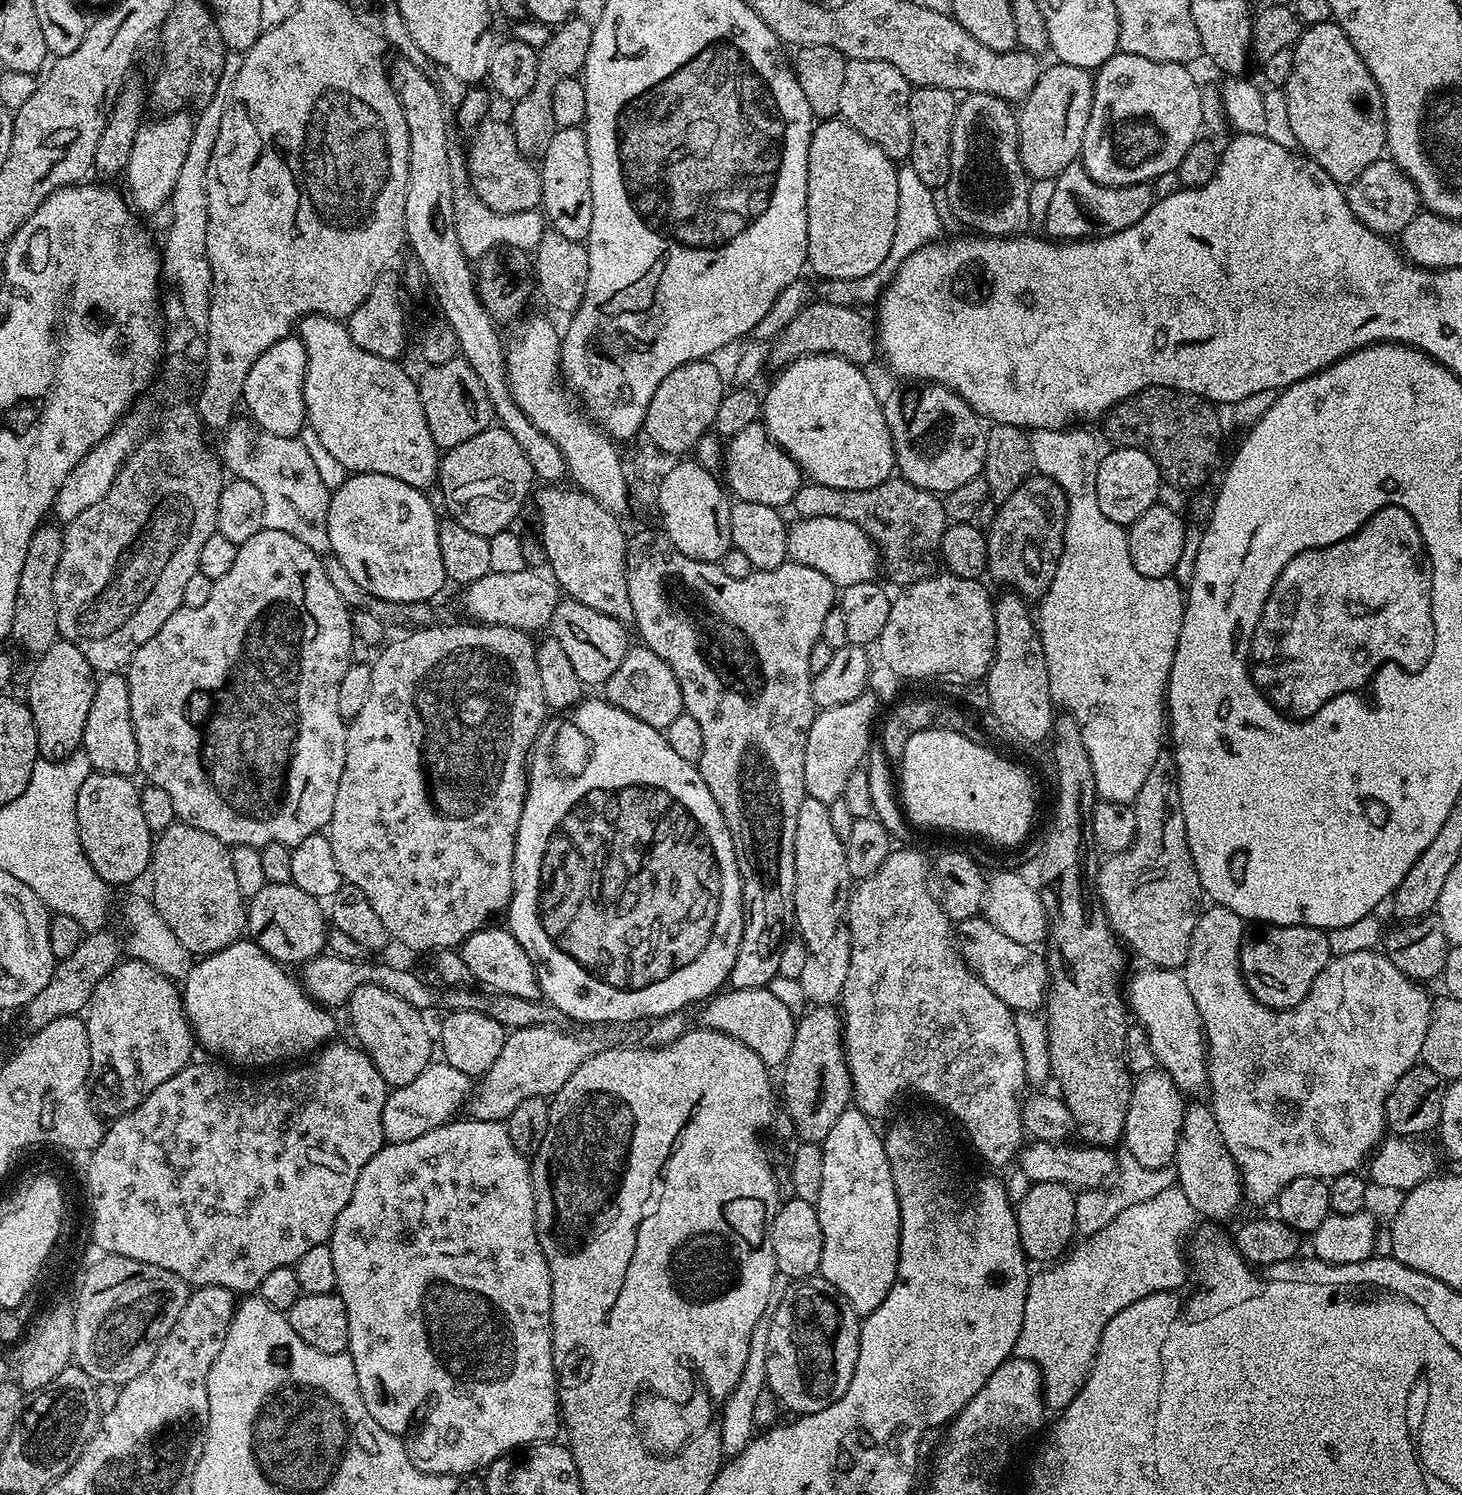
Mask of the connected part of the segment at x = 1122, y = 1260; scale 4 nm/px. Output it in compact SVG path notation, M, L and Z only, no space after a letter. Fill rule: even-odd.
M1173 1186L1144 1202L1128 1206L1102 1230L1083 1237L1079 1241L1081 1244L1077 1243L1059 1262L1045 1267L1048 1268L1045 1272L1037 1276L1035 1273L1029 1279L1022 1330L1018 1330L1018 1342L1014 1342L1012 1356L1017 1360L1029 1360L1040 1367L1044 1403L1049 1409L1062 1410L1078 1398L1078 1392L1092 1372L1102 1330L1106 1330L1106 1322L1110 1322L1118 1310L1126 1310L1130 1302L1138 1302L1138 1298L1146 1298L1146 1294L1180 1290L1184 1284L1184 1268L1186 1272L1186 1237L1197 1224L1198 1213L1194 1206L1190 1206L1179 1186Z

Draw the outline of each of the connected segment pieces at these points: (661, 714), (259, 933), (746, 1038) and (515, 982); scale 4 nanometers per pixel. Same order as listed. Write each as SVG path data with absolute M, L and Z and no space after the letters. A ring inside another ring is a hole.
M643 646L629 647L617 670L606 678L602 691L603 699L609 704L626 710L626 714L634 714L638 722L646 722L646 726L661 730L668 728L670 722L684 712L682 690L674 678L674 672L666 666L666 662L662 662L662 658L658 658L658 654L654 654L654 650Z
M265 884L258 894L247 901L247 935L272 960L285 966L302 966L325 951L330 931L324 908L317 897L298 890L298 886L289 884Z
M768 986L729 987L711 997L700 1010L699 1027L718 1030L722 1034L730 1034L730 1038L738 1038L738 1042L746 1042L746 1046L750 1046L750 1050L754 1050L754 1054L758 1054L769 1069L779 1069L788 1061L790 1046L794 1046L797 1017L775 997Z
M489 926L470 934L459 946L462 962L466 962L466 970L473 981L479 982L485 989L502 994L514 994L514 998L540 1000L540 980L536 977L536 968L530 962L530 954L522 950L518 938L509 932L507 927Z

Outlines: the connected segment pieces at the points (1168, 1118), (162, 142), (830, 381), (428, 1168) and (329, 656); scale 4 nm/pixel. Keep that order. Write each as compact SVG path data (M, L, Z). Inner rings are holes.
M1157 1066L1151 1072L1135 1077L1122 1137L1123 1147L1128 1147L1127 1155L1144 1167L1169 1167L1176 1159L1185 1107L1185 1093L1180 1091L1180 1087L1163 1068Z
M187 111L170 112L157 115L157 120L149 126L141 126L136 131L134 146L130 150L130 162L126 169L130 204L137 213L156 212L172 199L172 191L182 171L182 162L186 159L186 150L190 150L192 141L193 117Z
M823 352L817 356L803 356L779 369L776 381L762 396L762 423L778 445L800 467L811 483L834 486L838 490L866 490L893 479L896 455L886 426L884 405L876 397L863 367L841 356Z
M453 1118L447 1124L430 1130L430 1134L422 1134L422 1138L414 1138L410 1142L385 1143L384 1147L378 1150L378 1154L374 1154L370 1158L370 1162L366 1162L366 1166L362 1166L362 1170L358 1174L358 1182L354 1182L354 1194L350 1194L350 1202L346 1202L346 1206L342 1206L342 1214L338 1214L330 1237L332 1253L334 1254L336 1292L342 1298L342 1302L346 1302L346 1314L350 1318L350 1338L348 1339L347 1353L354 1362L354 1370L358 1374L358 1386L362 1390L366 1410L370 1410L370 1418L374 1418L374 1422L378 1422L378 1426L397 1434L404 1434L404 1431L411 1426L412 1419L421 1419L420 1425L416 1428L416 1433L412 1436L412 1441L409 1439L406 1444L408 1456L414 1462L414 1466L418 1466L418 1470L423 1472L433 1472L439 1476L454 1476L457 1478L479 1473L481 1470L487 1469L488 1465L495 1462L500 1456L515 1453L525 1446L555 1441L559 1437L556 1435L561 1435L562 1432L562 1417L558 1407L558 1381L554 1358L552 1357L552 1283L550 1282L550 1270L546 1266L546 1258L542 1254L542 1246L538 1246L530 1160L529 1157L522 1155L516 1149L514 1142L510 1142L507 1123L499 1120L460 1119Z
M264 528L258 534L254 534L254 538L246 538L246 542L238 545L238 558L234 558L234 566L230 566L230 571L227 574L222 574L222 578L212 582L210 599L203 606L182 607L174 610L174 614L170 614L170 618L166 618L166 622L162 622L162 630L158 630L158 634L154 634L154 638L150 638L150 642L142 642L142 646L138 646L131 662L128 663L126 675L128 677L128 689L130 690L130 718L134 722L134 738L138 742L140 772L142 776L145 776L143 779L147 783L158 786L161 790L166 790L166 795L174 801L174 810L179 823L189 824L198 830L206 830L206 834L214 834L214 838L218 838L223 844L229 846L254 846L258 849L264 848L268 843L295 846L298 842L302 842L302 838L310 838L323 833L327 829L330 818L334 814L334 797L338 794L338 782L342 778L342 770L346 762L346 734L348 729L346 721L338 714L338 686L342 686L342 678L346 674L348 665L353 663L354 660L352 655L353 639L350 609L342 602L342 598L338 598L338 590L334 590L330 578L326 578L322 556L291 534Z

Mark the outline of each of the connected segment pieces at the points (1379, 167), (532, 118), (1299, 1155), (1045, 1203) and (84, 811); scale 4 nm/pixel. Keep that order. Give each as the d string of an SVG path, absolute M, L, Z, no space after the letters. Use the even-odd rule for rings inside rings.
M1381 158L1366 166L1354 182L1347 185L1346 195L1350 210L1370 230L1379 236L1395 237L1421 211L1420 191L1414 182L1390 158Z
M579 18L565 20L559 25L546 46L542 46L538 52L538 78L534 78L534 90L530 90L526 98L514 103L511 122L514 142L518 142L518 150L522 150L524 157L530 161L539 161L550 147L550 138L554 138L557 129L552 104L554 90L558 82L562 82L562 78L579 77L583 73L586 54L590 50L592 29L591 23L587 24Z
M1217 904L1209 905L1208 910L1203 909L1198 915L1194 926L1194 934L1190 938L1190 950L1188 951L1188 960L1182 969L1182 975L1186 982L1186 990L1190 990L1190 998L1194 998L1194 1006L1198 1006L1198 1014L1204 1023L1204 1038L1208 1046L1208 1088L1212 1092L1212 1100L1210 1099L1210 1107L1214 1118L1218 1122L1218 1130L1222 1130L1222 1142L1226 1142L1226 1150L1232 1156L1232 1160L1236 1163L1236 1168L1240 1171L1242 1183L1244 1186L1245 1197L1250 1201L1253 1200L1256 1204L1271 1205L1275 1201L1276 1195L1283 1190L1290 1182L1294 1182L1294 1178L1302 1178L1309 1176L1310 1178L1318 1178L1319 1180L1331 1181L1335 1176L1342 1174L1350 1174L1351 1172L1360 1172L1365 1167L1366 1161L1371 1157L1372 1153L1380 1147L1381 1140L1386 1136L1386 1125L1384 1123L1384 1111L1386 1110L1386 1098L1390 1094L1390 1090L1394 1090L1394 1082L1398 1082L1398 1078L1402 1078L1402 1074L1406 1074L1406 1070L1417 1067L1420 1060L1420 1051L1422 1050L1422 1042L1426 1038L1426 1030L1430 1026L1430 1014L1434 1003L1433 997L1428 997L1428 992L1423 983L1411 980L1405 972L1398 970L1398 966L1394 966L1394 962L1390 962L1387 955L1383 951L1373 950L1358 950L1358 954L1342 954L1341 956L1333 956L1329 960L1327 966L1322 970L1322 974L1318 974L1318 978L1314 978L1314 986L1306 994L1306 998L1298 1006L1293 1008L1271 1008L1262 1002L1258 1002L1258 998L1254 998L1254 994L1246 986L1244 976L1240 972L1240 945L1245 939L1246 922L1240 915L1235 914L1228 907L1222 907Z
M1058 1181L1033 1183L1028 1193L1018 1201L1015 1205L1018 1238L1022 1242L1022 1250L1029 1261L1056 1262L1069 1251L1073 1243L1072 1236L1077 1235L1075 1202L1076 1196L1073 1189Z
M93 771L82 782L82 790L78 790L76 817L82 850L90 858L90 866L98 870L98 878L110 886L134 883L143 872L145 875L149 871L152 863L154 834L146 826L136 782L131 776Z

